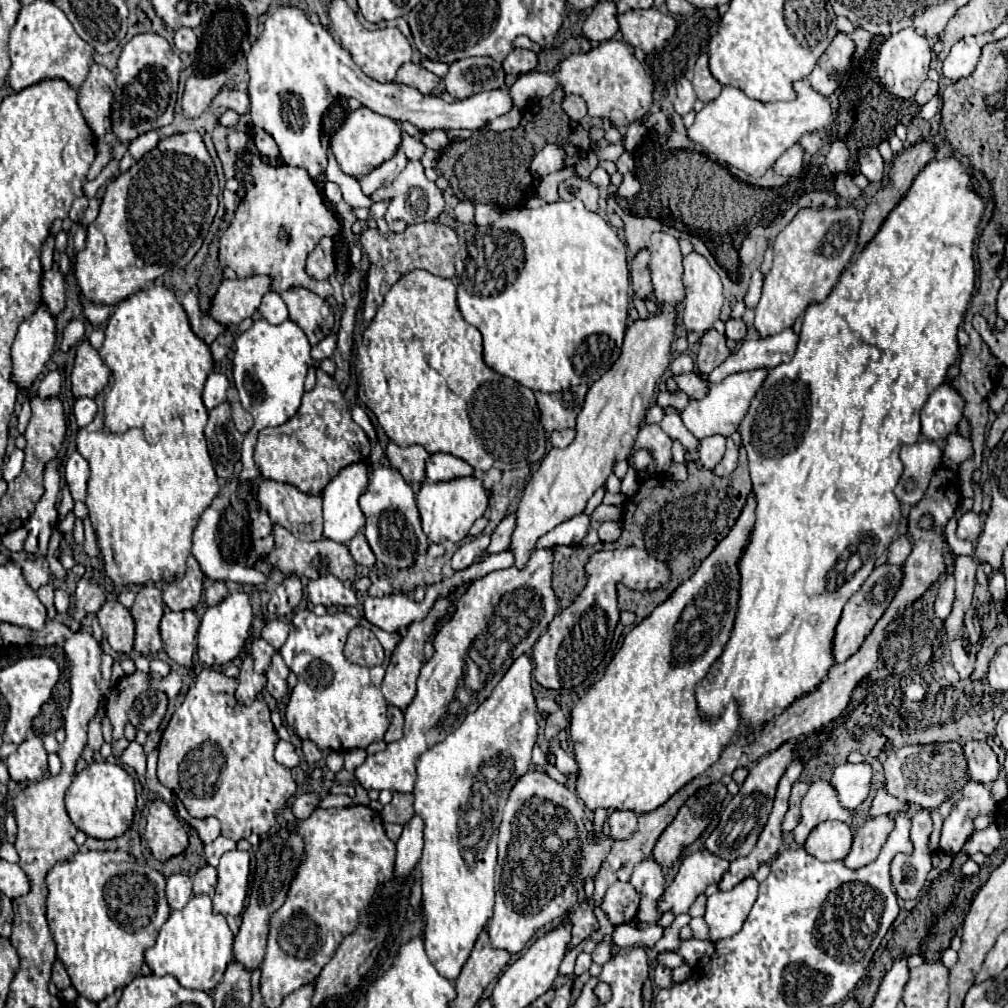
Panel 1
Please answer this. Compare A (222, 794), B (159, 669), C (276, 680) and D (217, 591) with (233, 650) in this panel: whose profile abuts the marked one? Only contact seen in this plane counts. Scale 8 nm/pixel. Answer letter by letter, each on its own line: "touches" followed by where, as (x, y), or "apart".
A: touches (212, 666)
B: apart
C: apart
D: touches (219, 602)

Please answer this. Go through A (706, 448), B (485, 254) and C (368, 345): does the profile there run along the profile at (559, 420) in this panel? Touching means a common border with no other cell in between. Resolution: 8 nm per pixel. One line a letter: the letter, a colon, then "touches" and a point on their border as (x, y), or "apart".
A: apart
B: touches (562, 390)
C: touches (539, 414)

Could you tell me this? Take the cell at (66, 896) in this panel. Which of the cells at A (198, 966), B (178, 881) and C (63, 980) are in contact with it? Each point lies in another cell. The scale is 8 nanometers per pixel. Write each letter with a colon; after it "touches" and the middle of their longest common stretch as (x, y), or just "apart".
A: touches (157, 936)
B: touches (165, 896)
C: touches (65, 969)

